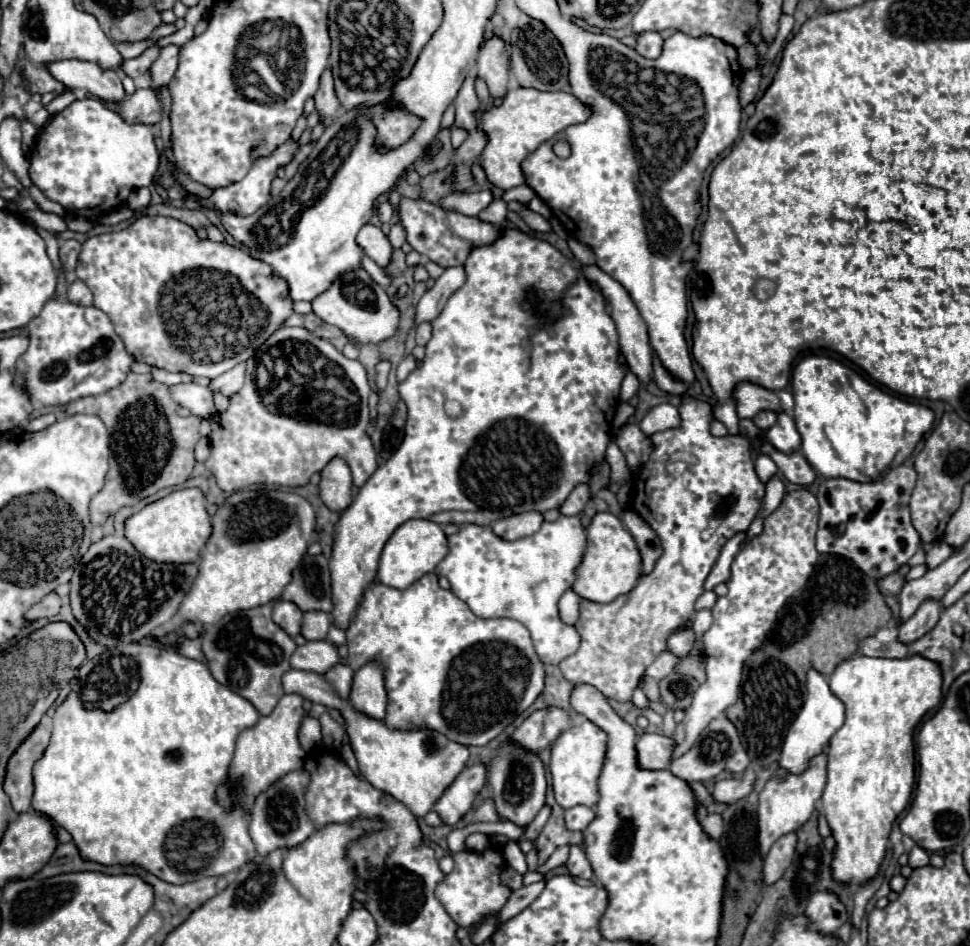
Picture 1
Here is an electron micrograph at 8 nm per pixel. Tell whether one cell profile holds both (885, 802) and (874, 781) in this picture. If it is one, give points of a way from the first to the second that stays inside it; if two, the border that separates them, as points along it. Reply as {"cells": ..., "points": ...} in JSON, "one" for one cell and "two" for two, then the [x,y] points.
{"cells":"one","points":[[879,791]]}

